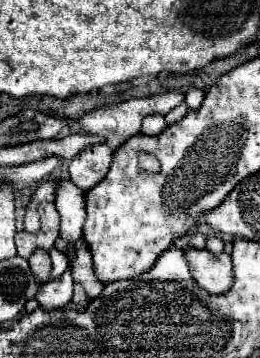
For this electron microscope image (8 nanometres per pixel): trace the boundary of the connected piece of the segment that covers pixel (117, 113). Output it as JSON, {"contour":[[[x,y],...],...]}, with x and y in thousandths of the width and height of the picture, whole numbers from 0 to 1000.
{"contour":[[[650,254],[650,260],[619,260],[619,265],[596,265],[596,271],[550,271],[550,277],[496,277],[496,282],[473,282],[473,288],[435,288],[435,293],[404,293],[404,299],[373,299],[342,316],[327,316],[312,327],[312,349],[319,349],[319,366],[327,372],[358,372],[358,377],[388,377],[404,383],[412,405],[427,416],[450,416],[465,411],[496,383],[527,377],[535,372],[535,355],[542,355],[542,338],[550,327],[565,321],[642,321],[665,299],[681,299],[688,288],[704,288],[704,265],[696,260],[673,260],[673,254]]]}

